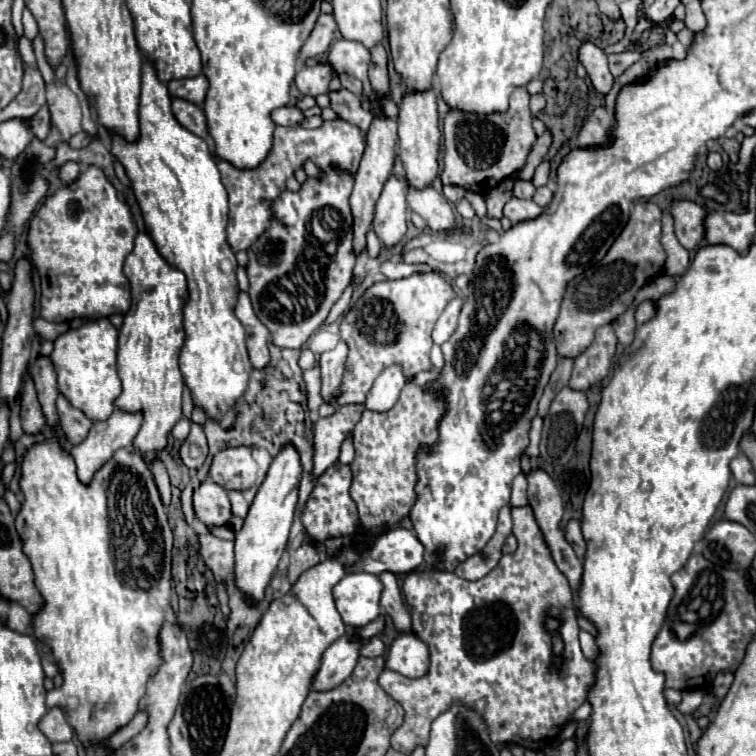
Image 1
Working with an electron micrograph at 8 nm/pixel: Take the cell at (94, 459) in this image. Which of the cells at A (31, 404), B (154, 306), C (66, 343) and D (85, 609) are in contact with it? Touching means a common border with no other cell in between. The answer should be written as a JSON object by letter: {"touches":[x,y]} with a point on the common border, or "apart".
{"A":"apart","B":{"touches":[141,422]},"C":{"touches":[105,419]},"D":{"touches":[98,469]}}

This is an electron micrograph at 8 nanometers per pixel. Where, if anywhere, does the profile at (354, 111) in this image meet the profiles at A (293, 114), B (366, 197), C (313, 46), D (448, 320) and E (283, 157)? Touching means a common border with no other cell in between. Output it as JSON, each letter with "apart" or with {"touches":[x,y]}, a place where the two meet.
{"A":"apart","B":{"touches":[371,124]},"C":"apart","D":"apart","E":{"touches":[352,124]}}

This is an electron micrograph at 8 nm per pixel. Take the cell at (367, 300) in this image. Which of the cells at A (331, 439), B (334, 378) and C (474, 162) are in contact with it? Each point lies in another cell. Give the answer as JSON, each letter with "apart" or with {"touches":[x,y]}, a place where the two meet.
{"A":{"touches":[351,403]},"B":{"touches":[344,367]},"C":"apart"}

